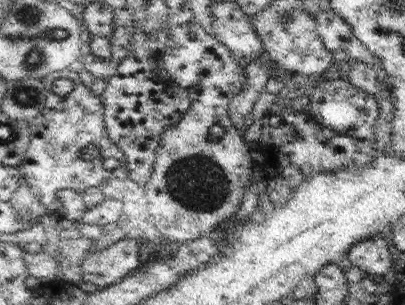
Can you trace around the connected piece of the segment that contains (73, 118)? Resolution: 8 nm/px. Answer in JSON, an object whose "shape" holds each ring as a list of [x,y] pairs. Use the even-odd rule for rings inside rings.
{"shape":[[[63,69],[63,71],[57,71],[57,73],[49,73],[49,75],[46,75],[45,77],[41,78],[42,82],[44,83],[45,89],[47,89],[47,103],[43,106],[43,109],[41,109],[41,111],[39,111],[39,113],[37,114],[37,117],[34,117],[31,121],[28,121],[28,128],[31,134],[30,137],[30,142],[26,151],[26,154],[24,155],[24,158],[20,161],[20,164],[18,165],[18,169],[21,172],[21,175],[24,179],[25,182],[25,192],[27,192],[33,199],[43,199],[49,202],[50,199],[50,191],[54,190],[54,189],[73,189],[75,191],[79,191],[84,193],[85,195],[90,195],[91,193],[95,193],[96,191],[102,191],[103,189],[107,188],[107,187],[114,187],[115,185],[118,185],[120,182],[124,182],[125,180],[125,165],[126,165],[126,157],[125,154],[123,154],[123,152],[121,151],[121,147],[119,147],[111,138],[108,137],[108,133],[104,124],[104,119],[105,119],[105,110],[104,110],[104,103],[103,103],[103,99],[102,99],[102,95],[93,95],[93,89],[95,89],[95,87],[87,87],[87,85],[83,85],[83,83],[81,83],[81,79],[79,79],[79,75],[77,75],[77,73],[75,73],[75,71],[69,71],[69,69]],[[57,77],[67,77],[67,79],[73,79],[73,81],[71,81],[71,83],[75,83],[75,85],[73,85],[73,89],[71,89],[71,93],[69,93],[69,95],[65,95],[65,93],[59,93],[59,91],[61,91],[61,89],[63,89],[63,87],[65,87],[65,83],[63,83],[63,85],[61,85],[61,81],[59,81],[59,79],[57,79]]]}

